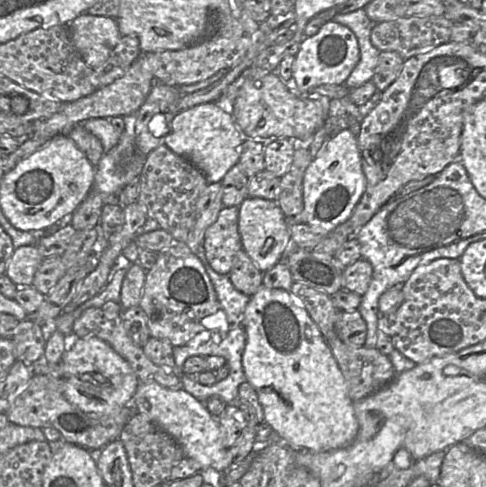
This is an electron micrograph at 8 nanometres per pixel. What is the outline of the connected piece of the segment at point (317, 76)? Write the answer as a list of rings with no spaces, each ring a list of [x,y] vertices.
[[[326,22],[319,31],[304,39],[292,65],[292,77],[299,92],[324,85],[342,85],[359,62],[360,51],[354,33],[345,25]]]

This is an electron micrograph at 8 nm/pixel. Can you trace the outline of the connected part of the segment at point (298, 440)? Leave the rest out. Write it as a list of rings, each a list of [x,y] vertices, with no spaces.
[[[261,285],[250,297],[244,317],[246,344],[242,367],[246,380],[256,390],[264,421],[294,449],[326,452],[349,446],[359,430],[353,400],[328,343],[305,307],[289,291]]]

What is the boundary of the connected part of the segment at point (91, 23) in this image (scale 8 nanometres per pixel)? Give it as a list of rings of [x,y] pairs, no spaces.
[[[86,12],[69,24],[69,31],[74,48],[92,69],[107,60],[121,36],[116,19]]]

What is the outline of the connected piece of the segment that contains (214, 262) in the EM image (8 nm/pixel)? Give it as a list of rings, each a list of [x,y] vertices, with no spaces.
[[[238,207],[220,210],[216,221],[205,232],[203,247],[211,268],[219,274],[229,274],[235,256],[242,249]]]

